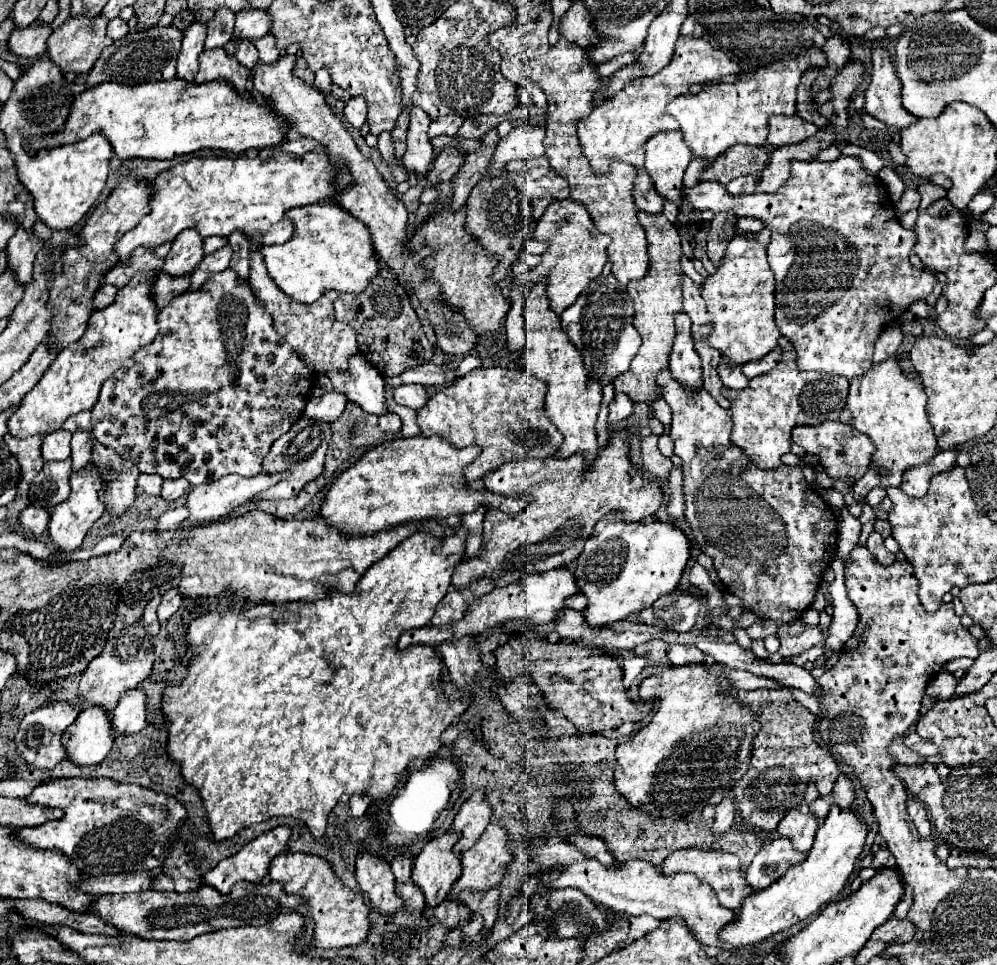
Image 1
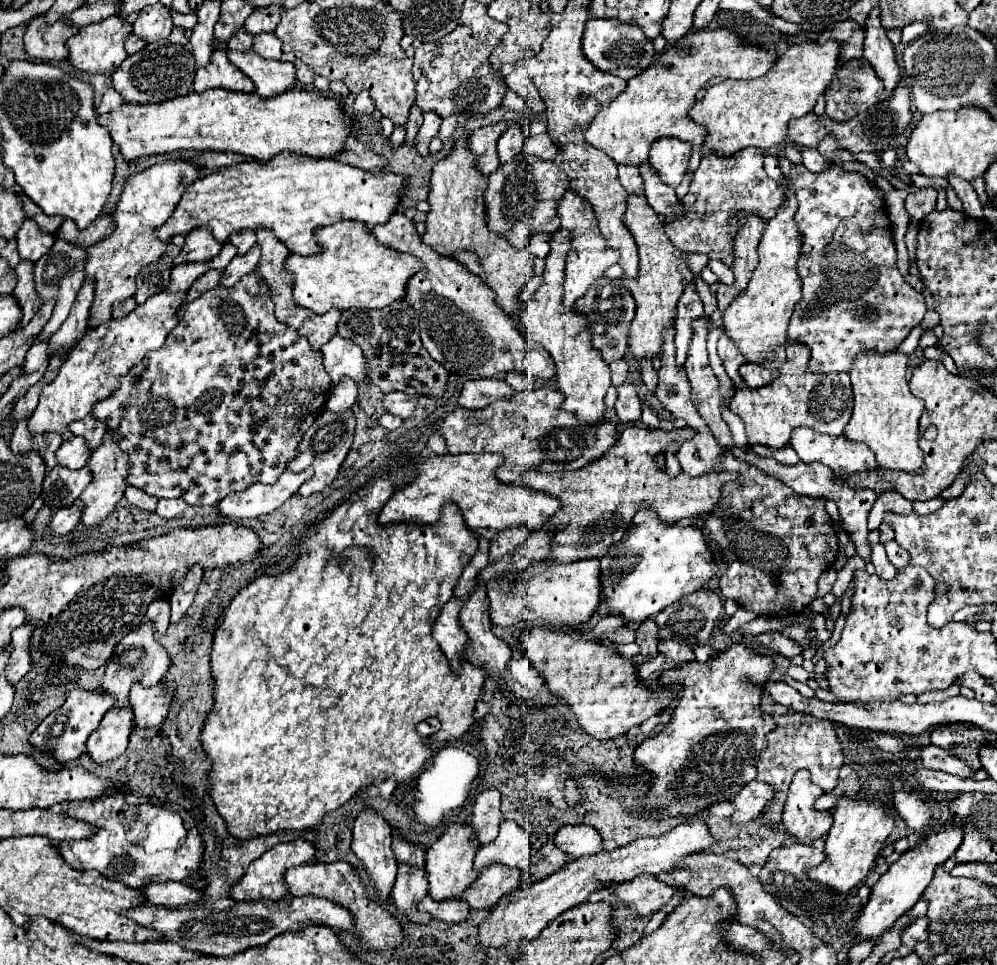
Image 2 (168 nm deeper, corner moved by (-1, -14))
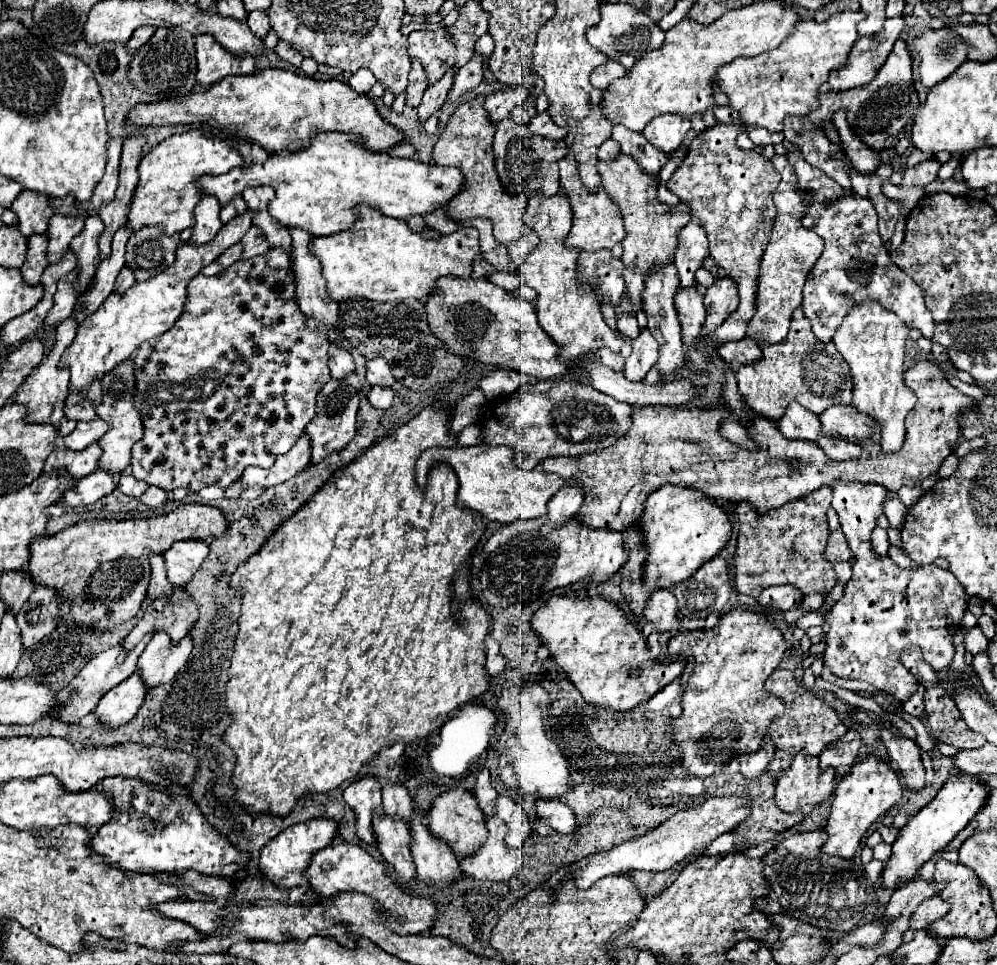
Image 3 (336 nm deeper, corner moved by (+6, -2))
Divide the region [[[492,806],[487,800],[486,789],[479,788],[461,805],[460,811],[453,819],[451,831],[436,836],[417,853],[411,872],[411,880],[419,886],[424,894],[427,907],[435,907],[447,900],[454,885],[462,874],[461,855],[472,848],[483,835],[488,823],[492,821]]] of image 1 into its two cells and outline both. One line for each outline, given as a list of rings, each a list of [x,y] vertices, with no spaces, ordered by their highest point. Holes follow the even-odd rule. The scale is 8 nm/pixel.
[[[485,788],[475,790],[465,800],[451,826],[451,831],[461,833],[460,840],[454,845],[453,849],[456,854],[462,855],[479,840],[488,823],[492,821],[492,811]]]
[[[457,831],[444,832],[429,840],[414,856],[411,880],[423,892],[427,907],[447,900],[452,885],[462,874],[461,855],[453,851],[460,837]]]

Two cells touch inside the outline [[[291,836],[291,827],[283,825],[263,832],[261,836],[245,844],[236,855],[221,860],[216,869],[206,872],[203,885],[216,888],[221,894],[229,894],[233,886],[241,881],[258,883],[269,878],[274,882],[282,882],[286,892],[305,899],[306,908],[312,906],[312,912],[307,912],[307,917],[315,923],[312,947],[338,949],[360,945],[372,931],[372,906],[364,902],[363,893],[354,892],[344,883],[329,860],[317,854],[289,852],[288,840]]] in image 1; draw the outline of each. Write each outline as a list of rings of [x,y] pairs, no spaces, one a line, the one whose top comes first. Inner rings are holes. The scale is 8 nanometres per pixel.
[[[278,825],[261,836],[257,836],[248,844],[245,844],[236,855],[221,860],[216,869],[206,872],[203,876],[203,885],[216,888],[221,894],[229,894],[237,883],[253,882],[258,883],[268,878],[270,863],[278,854],[288,851],[288,840],[292,836],[292,829],[289,826]]]
[[[289,852],[278,854],[270,863],[268,878],[282,882],[286,892],[305,899],[305,906],[312,906],[307,917],[315,923],[312,947],[338,949],[355,947],[368,939],[372,931],[370,922],[371,907],[364,902],[363,893],[354,892],[344,883],[329,860],[317,854]]]

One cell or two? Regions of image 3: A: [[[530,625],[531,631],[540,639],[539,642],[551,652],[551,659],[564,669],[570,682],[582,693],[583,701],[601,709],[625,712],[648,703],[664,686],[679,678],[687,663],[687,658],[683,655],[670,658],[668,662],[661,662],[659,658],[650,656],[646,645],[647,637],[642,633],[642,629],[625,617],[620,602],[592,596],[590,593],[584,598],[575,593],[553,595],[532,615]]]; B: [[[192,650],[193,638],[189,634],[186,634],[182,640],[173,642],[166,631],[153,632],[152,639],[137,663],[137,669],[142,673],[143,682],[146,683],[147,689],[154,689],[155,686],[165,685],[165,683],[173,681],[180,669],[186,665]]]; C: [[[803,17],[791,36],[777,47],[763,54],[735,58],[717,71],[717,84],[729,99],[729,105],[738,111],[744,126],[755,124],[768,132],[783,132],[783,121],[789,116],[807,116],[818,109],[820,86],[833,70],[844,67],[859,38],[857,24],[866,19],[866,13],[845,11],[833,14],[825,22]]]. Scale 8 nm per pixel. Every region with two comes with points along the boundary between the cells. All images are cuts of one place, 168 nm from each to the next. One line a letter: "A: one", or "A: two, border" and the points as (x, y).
A: one
B: one
C: one

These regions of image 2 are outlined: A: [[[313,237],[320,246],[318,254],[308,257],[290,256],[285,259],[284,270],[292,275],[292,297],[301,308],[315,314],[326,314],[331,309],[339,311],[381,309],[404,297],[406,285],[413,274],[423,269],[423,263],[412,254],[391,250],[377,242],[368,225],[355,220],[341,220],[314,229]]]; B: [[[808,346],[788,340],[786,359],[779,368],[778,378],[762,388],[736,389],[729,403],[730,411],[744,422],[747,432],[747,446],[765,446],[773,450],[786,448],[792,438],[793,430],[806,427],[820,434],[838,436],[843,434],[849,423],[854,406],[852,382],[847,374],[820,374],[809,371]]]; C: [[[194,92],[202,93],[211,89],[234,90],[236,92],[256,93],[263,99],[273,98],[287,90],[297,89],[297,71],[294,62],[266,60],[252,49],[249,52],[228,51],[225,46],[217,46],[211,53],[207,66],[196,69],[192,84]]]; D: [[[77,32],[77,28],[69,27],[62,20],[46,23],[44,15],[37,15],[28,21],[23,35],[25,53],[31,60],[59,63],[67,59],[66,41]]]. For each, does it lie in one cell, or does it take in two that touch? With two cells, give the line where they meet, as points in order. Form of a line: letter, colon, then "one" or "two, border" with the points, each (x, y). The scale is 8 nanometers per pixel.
A: one
B: one
C: two, border (227, 50), (226, 57), (251, 80), (255, 92)
D: one

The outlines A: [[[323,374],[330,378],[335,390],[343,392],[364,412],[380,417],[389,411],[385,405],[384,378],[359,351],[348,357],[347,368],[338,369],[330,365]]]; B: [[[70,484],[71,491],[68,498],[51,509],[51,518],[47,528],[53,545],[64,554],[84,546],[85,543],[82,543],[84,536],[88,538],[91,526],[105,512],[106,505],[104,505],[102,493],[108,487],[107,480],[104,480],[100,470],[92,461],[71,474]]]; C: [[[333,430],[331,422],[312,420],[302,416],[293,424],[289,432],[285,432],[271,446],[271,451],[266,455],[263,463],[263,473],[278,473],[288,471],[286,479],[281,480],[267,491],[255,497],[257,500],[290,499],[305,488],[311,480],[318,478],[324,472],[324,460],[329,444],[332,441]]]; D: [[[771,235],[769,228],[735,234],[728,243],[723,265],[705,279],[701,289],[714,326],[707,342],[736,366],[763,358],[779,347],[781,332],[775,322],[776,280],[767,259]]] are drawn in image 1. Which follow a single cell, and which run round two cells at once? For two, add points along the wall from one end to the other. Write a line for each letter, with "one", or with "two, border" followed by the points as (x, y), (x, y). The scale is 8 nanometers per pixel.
A: one
B: one
C: one
D: one

